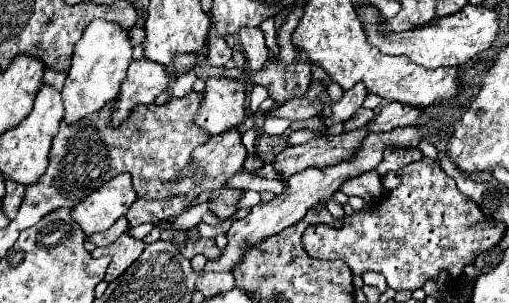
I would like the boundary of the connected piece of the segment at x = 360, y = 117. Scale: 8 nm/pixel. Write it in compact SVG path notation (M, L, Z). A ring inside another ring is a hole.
M360 107L346 123L344 123L344 131L354 131L354 129L358 129L358 127L362 127L362 125L366 125L368 121L372 121L372 117L374 117L376 113L372 111L372 109L366 109L366 107Z

